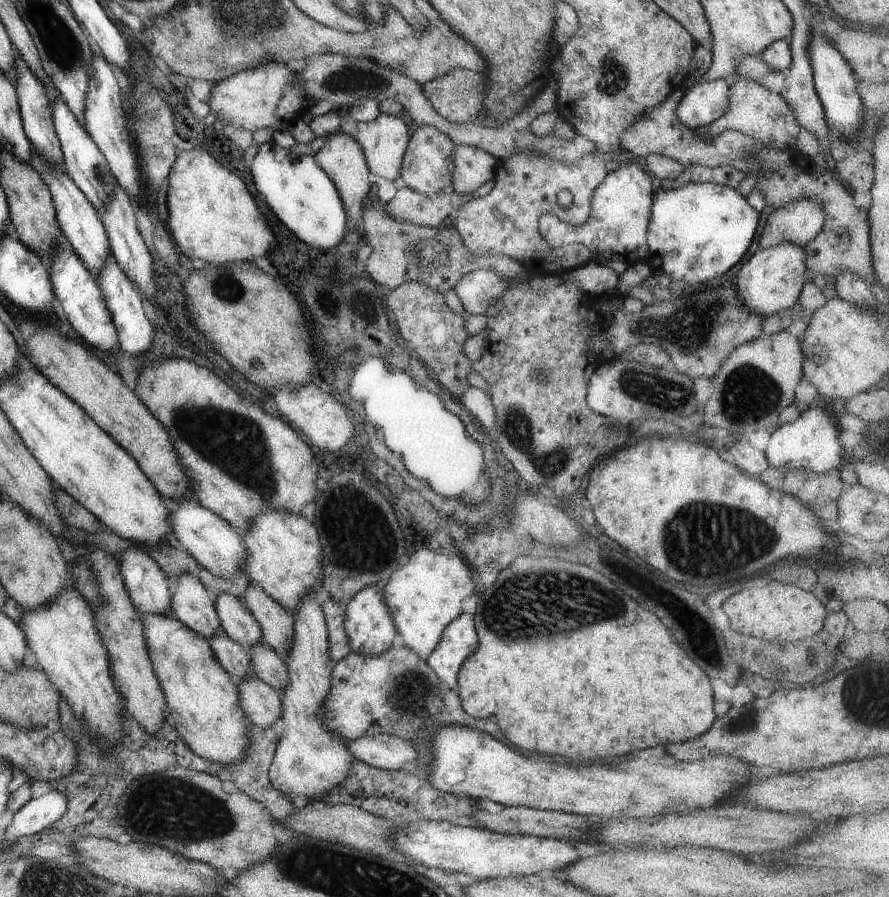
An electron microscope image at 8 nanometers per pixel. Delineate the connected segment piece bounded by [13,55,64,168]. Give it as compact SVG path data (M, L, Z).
M15 55L13 62L13 70L15 70L15 82L13 82L16 98L18 102L19 114L22 121L22 128L25 137L33 144L33 148L37 150L37 154L47 160L51 166L64 166L63 158L53 124L51 122L50 98L46 86L43 82L33 74L33 70L29 68L27 62L21 56Z

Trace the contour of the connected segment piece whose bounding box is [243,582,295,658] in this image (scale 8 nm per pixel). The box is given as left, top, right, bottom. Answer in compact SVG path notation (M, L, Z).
M249 582L243 595L244 606L257 622L261 632L261 643L268 645L284 658L291 648L293 638L293 615L279 602L272 600L265 592Z

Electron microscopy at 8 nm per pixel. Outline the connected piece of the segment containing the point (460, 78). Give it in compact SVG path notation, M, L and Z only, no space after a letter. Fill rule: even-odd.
M455 68L446 74L429 80L421 85L421 92L432 108L444 120L451 124L473 124L478 123L483 108L483 98L485 98L485 73L477 74L466 69Z

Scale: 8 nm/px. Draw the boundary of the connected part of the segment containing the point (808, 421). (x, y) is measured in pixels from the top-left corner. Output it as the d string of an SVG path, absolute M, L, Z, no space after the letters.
M811 406L801 414L797 420L783 424L776 428L767 438L765 453L768 467L784 470L805 469L821 474L827 470L839 470L846 457L843 446L838 441L839 430L830 416L815 406Z

